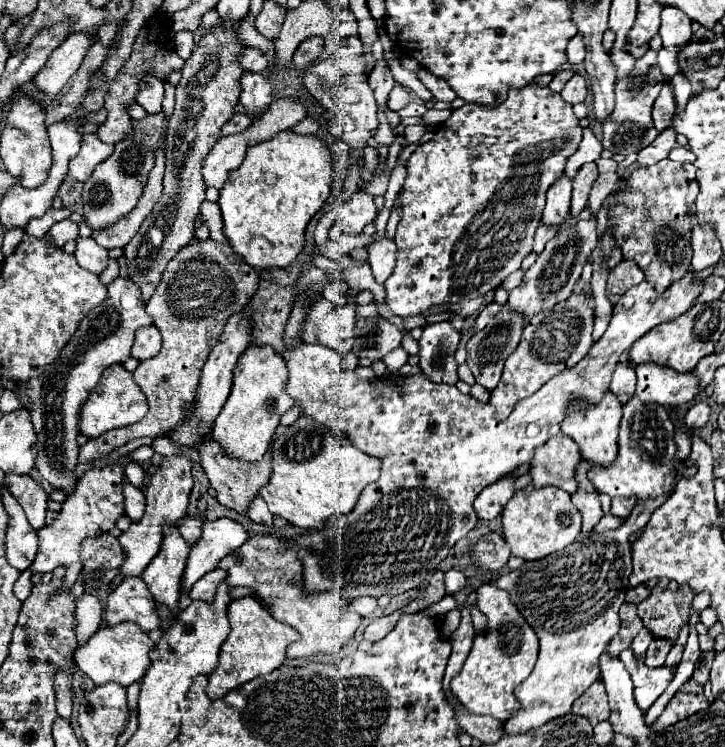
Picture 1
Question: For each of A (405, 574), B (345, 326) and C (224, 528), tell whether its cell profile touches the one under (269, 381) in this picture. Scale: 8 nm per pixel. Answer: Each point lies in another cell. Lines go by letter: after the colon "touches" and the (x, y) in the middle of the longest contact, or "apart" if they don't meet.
A: touches (285, 381)
B: apart
C: apart

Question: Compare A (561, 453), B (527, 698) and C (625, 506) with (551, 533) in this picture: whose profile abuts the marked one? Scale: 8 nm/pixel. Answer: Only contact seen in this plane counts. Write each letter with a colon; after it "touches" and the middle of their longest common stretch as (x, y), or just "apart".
A: touches (551, 485)
B: touches (551, 554)
C: apart

